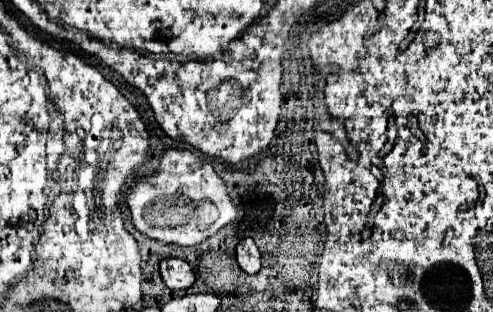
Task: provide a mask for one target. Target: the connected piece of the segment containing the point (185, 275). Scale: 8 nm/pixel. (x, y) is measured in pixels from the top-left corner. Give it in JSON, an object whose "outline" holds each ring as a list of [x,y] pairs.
{"outline":[[[167,258],[161,262],[161,278],[169,290],[185,290],[195,282],[191,266],[177,258]]]}

